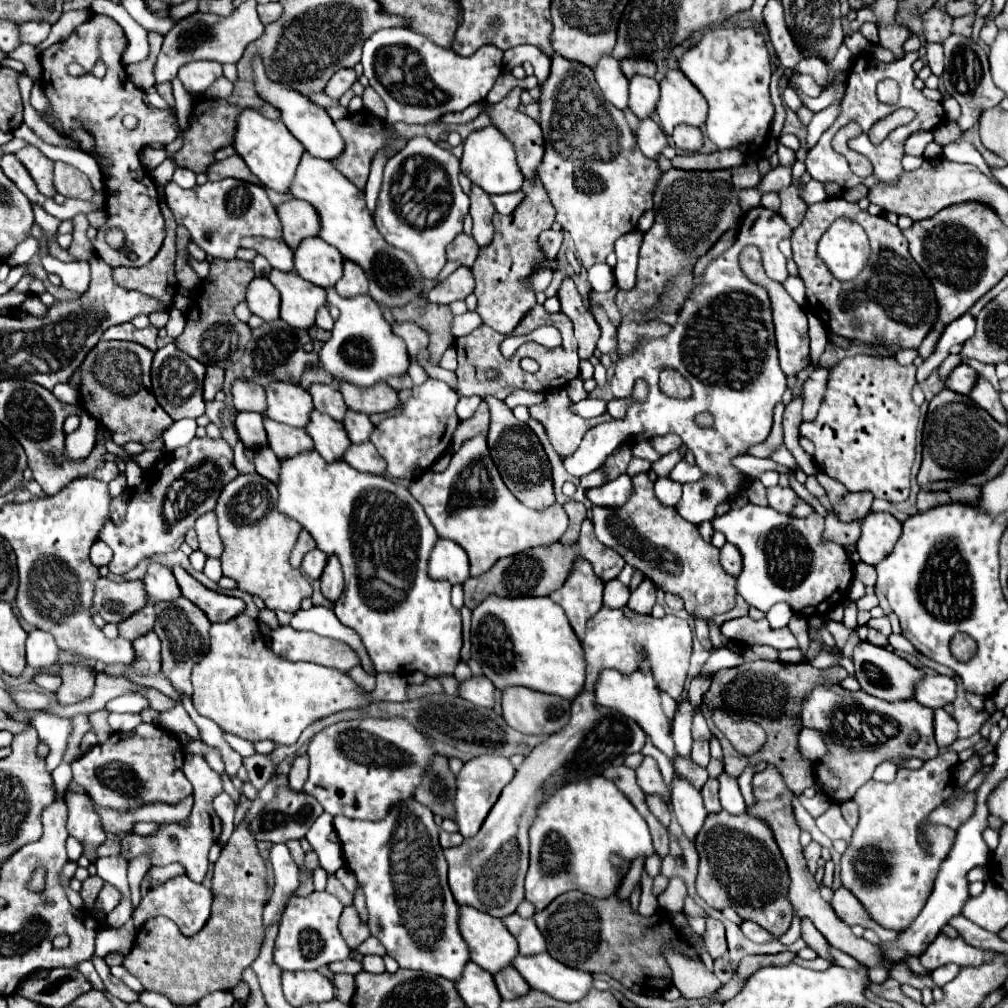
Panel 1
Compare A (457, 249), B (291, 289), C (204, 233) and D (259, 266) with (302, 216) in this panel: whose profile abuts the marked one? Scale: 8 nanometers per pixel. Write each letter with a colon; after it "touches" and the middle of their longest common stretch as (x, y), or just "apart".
A: apart
B: apart
C: touches (279, 222)
D: apart

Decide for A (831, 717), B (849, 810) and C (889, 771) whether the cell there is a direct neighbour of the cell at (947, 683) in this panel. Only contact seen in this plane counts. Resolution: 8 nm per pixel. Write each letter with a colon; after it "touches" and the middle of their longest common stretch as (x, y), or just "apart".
A: touches (921, 704)
B: apart
C: apart

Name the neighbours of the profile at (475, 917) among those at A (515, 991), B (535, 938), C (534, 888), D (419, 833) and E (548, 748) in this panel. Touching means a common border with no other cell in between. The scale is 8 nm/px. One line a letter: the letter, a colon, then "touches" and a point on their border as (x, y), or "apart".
A: touches (502, 969)
B: touches (511, 934)
C: apart
D: touches (461, 935)
E: touches (481, 911)

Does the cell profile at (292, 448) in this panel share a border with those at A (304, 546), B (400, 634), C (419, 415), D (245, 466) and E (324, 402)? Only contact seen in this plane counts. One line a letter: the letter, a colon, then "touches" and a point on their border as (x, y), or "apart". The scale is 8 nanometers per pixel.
A: apart
B: touches (297, 453)
C: apart
D: apart
E: apart

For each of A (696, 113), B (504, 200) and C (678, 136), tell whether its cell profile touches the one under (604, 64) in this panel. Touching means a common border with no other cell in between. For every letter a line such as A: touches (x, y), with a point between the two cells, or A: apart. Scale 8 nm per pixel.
A: apart
B: apart
C: apart

